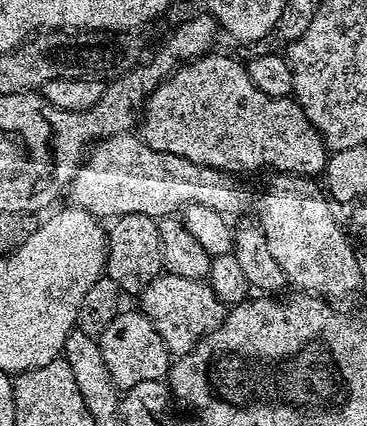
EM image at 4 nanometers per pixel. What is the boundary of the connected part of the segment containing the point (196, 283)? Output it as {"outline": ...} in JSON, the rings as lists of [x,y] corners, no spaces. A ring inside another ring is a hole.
{"outline":[[[168,272],[162,274],[139,295],[139,309],[155,324],[155,332],[163,336],[170,355],[180,356],[191,352],[206,338],[219,323],[225,321],[227,307],[219,300],[208,281],[187,276],[175,276]]]}

